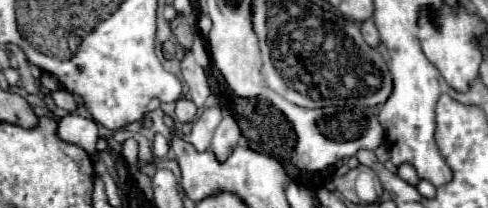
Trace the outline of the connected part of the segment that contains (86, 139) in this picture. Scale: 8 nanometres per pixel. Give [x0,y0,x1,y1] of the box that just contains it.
[58,113,98,157]

